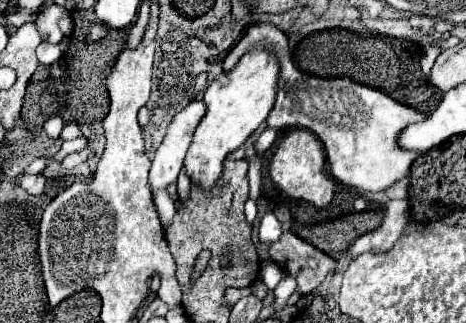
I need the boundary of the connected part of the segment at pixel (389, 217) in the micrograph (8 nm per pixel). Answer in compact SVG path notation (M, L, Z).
M407 199L401 201L389 201L383 213L383 221L377 229L361 235L359 239L353 241L351 245L351 255L357 257L361 253L373 251L389 251L393 247L393 243L401 237L401 231L405 229L409 221L409 203Z

